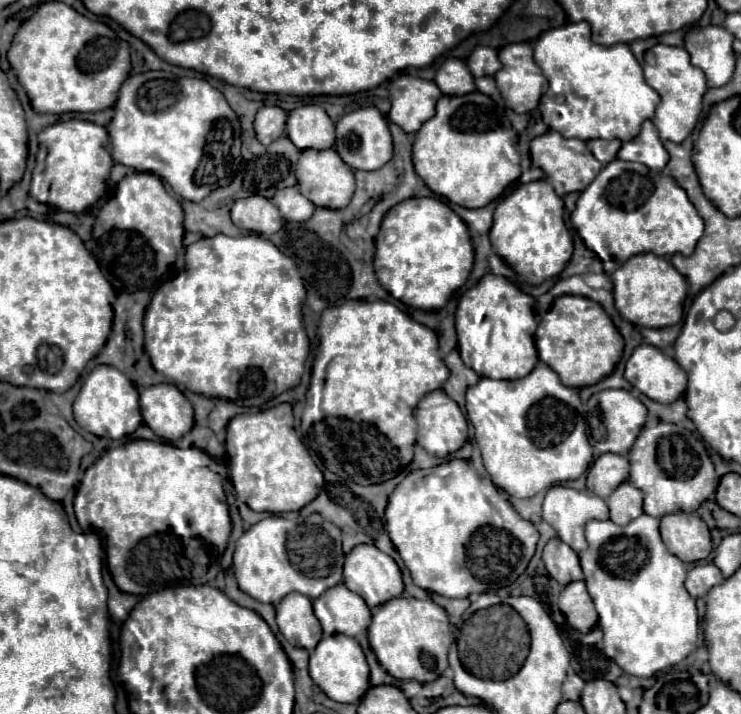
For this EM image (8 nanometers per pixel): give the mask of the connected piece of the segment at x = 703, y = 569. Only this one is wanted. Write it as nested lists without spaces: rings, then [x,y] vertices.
[[[699,564],[687,572],[685,588],[693,598],[703,598],[713,586],[721,584],[723,576],[715,564]]]

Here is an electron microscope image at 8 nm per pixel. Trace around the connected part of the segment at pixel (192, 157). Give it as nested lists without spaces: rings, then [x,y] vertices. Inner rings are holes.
[[[147,70],[131,74],[123,82],[113,110],[115,114],[107,132],[114,163],[163,178],[185,200],[201,202],[211,192],[211,188],[197,186],[193,174],[201,162],[205,136],[213,128],[213,122],[223,116],[235,116],[219,90],[199,78],[179,78],[171,72]]]

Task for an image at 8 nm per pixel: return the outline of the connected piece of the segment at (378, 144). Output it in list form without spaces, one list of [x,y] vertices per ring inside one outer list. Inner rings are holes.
[[[361,108],[351,114],[345,114],[337,124],[337,142],[335,148],[343,162],[353,170],[377,170],[387,164],[393,156],[393,140],[385,116],[377,108]]]

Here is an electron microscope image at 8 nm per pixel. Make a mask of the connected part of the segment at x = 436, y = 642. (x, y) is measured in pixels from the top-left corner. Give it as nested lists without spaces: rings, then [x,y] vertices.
[[[399,596],[381,604],[369,624],[369,644],[379,664],[397,680],[433,682],[447,670],[447,652],[453,632],[447,612],[433,600],[417,600],[411,596]]]

